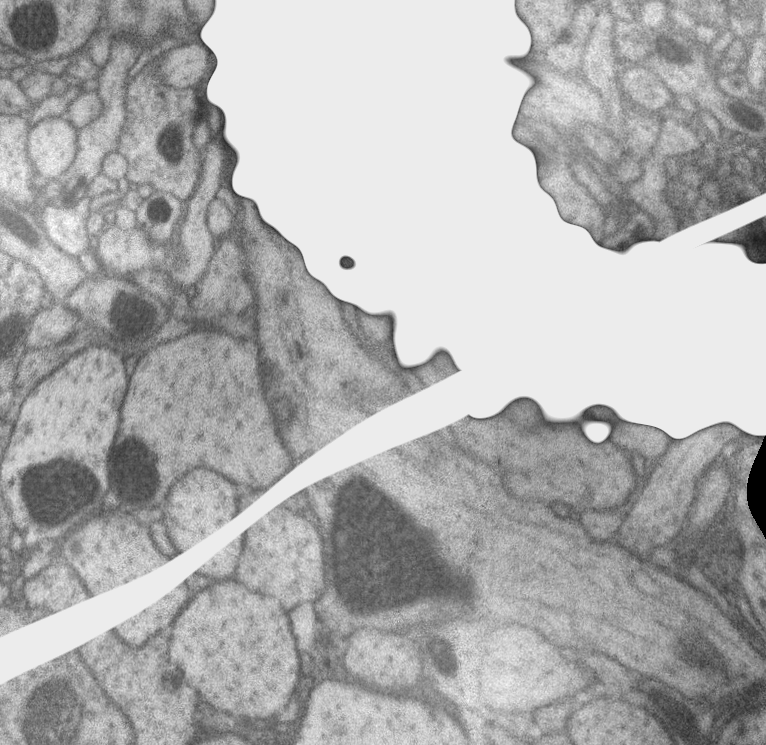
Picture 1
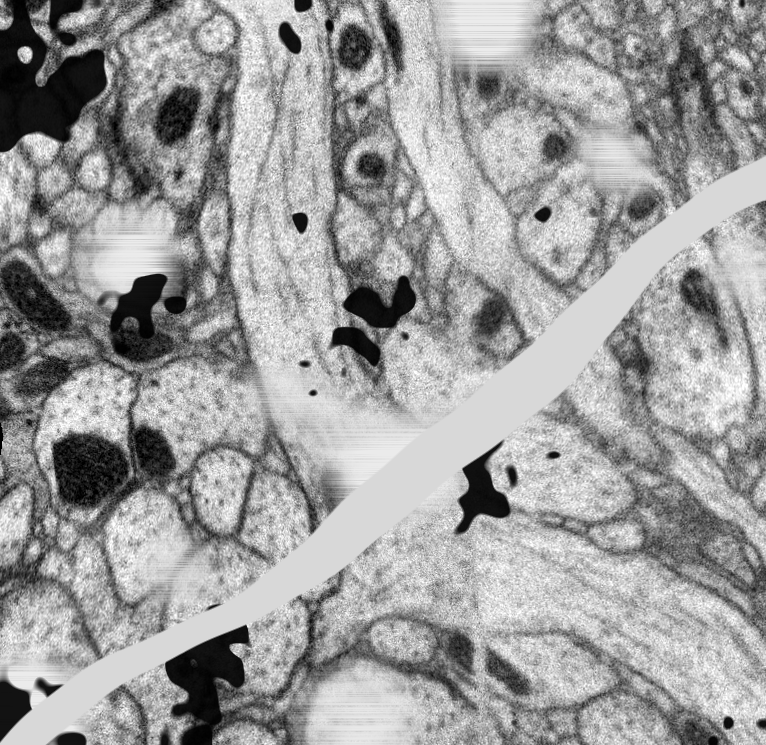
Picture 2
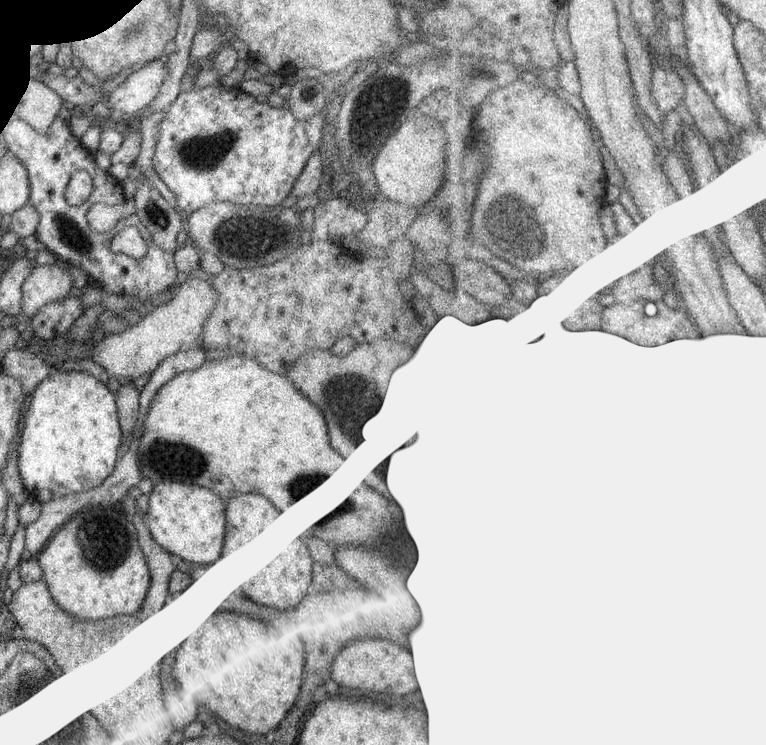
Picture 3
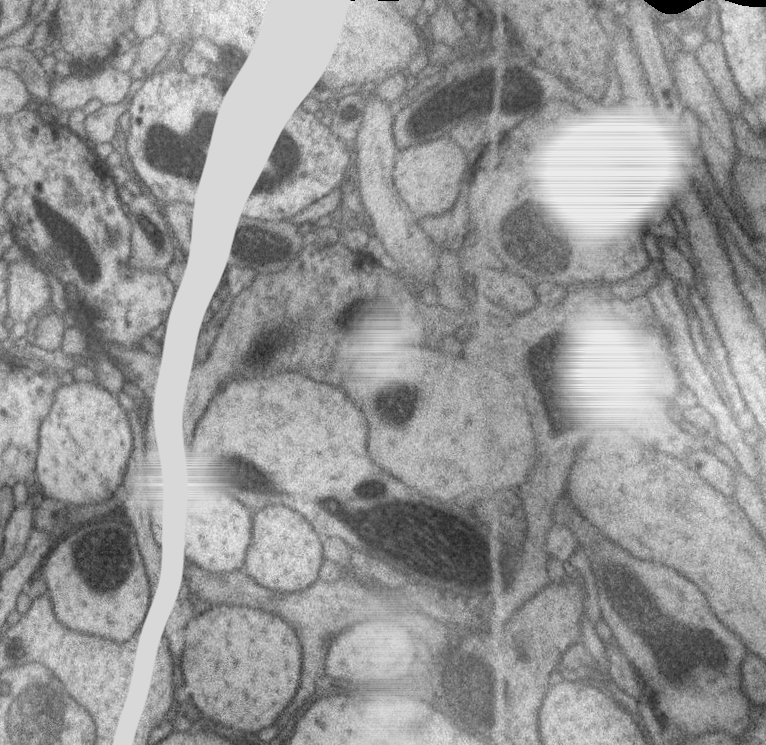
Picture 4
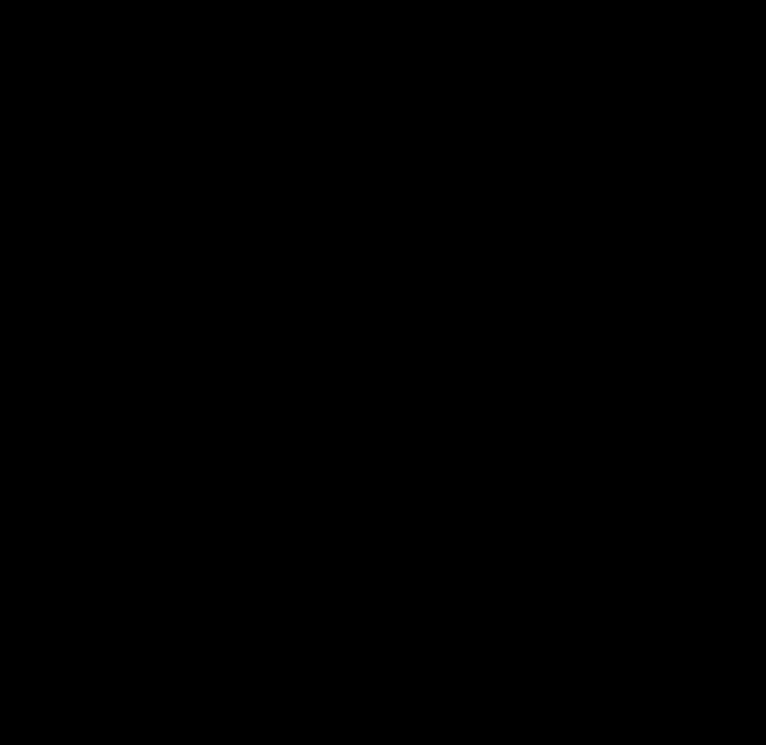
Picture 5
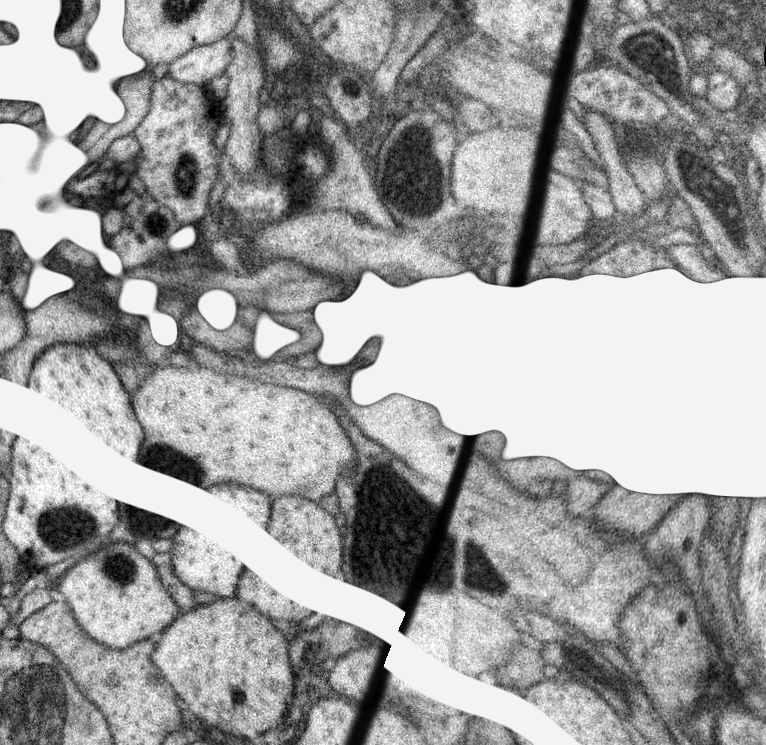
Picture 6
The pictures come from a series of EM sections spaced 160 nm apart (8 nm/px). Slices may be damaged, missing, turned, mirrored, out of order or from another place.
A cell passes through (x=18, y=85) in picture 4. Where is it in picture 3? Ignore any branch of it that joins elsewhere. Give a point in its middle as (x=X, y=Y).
(x=30, y=101)

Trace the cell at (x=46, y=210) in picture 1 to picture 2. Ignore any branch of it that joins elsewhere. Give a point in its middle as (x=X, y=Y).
(x=53, y=254)

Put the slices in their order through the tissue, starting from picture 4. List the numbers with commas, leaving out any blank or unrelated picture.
4, 3, 6, 1, 2

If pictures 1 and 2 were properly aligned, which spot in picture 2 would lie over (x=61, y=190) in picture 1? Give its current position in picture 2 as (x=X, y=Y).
(x=40, y=210)

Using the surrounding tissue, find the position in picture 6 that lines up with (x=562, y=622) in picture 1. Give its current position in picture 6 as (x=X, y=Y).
(x=539, y=597)

